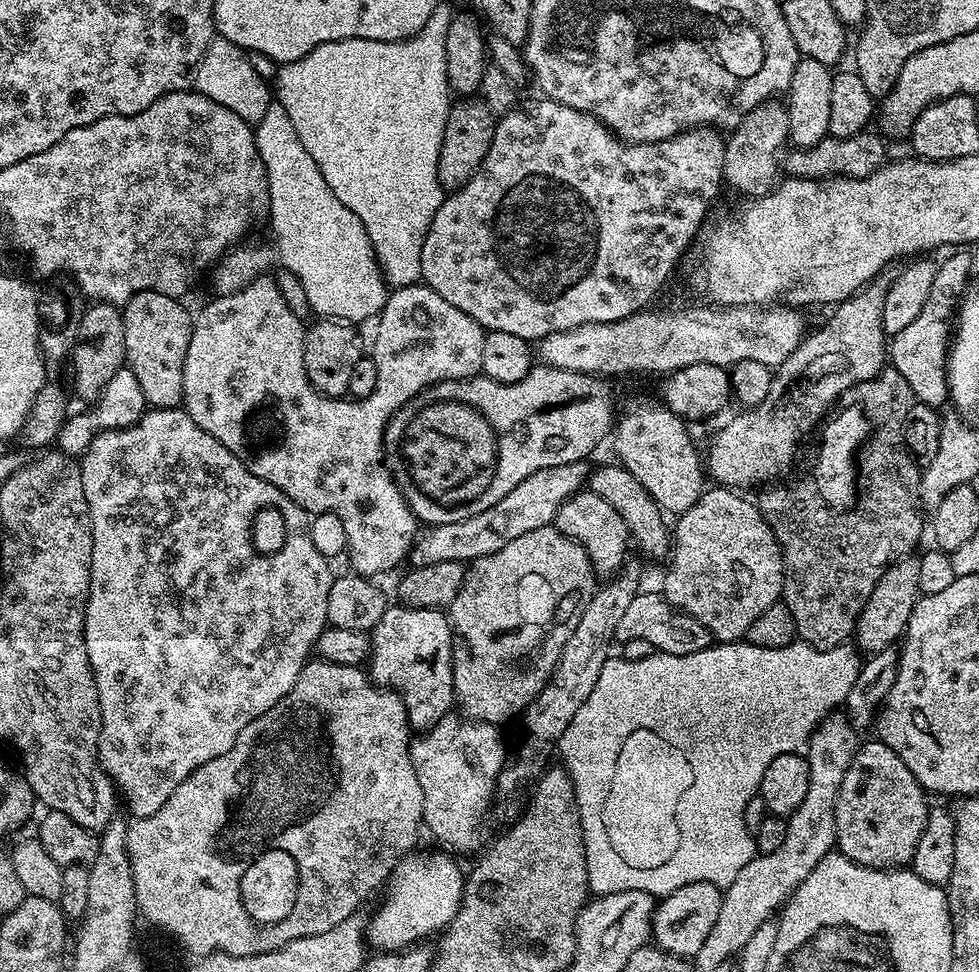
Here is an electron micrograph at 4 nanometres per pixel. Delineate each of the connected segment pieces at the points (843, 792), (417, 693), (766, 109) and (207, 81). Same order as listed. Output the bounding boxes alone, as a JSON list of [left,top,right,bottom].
[[836,742,929,870],[366,606,454,730],[723,99,790,198],[194,38,274,126]]

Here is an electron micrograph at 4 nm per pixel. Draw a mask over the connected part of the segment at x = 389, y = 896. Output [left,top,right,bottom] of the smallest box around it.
[366,851,466,953]

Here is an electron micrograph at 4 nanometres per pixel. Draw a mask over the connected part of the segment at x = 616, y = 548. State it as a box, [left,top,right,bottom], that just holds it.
[554,490,630,577]

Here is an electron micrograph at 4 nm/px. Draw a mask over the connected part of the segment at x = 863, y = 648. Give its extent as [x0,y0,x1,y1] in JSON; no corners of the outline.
[854,555,922,653]

